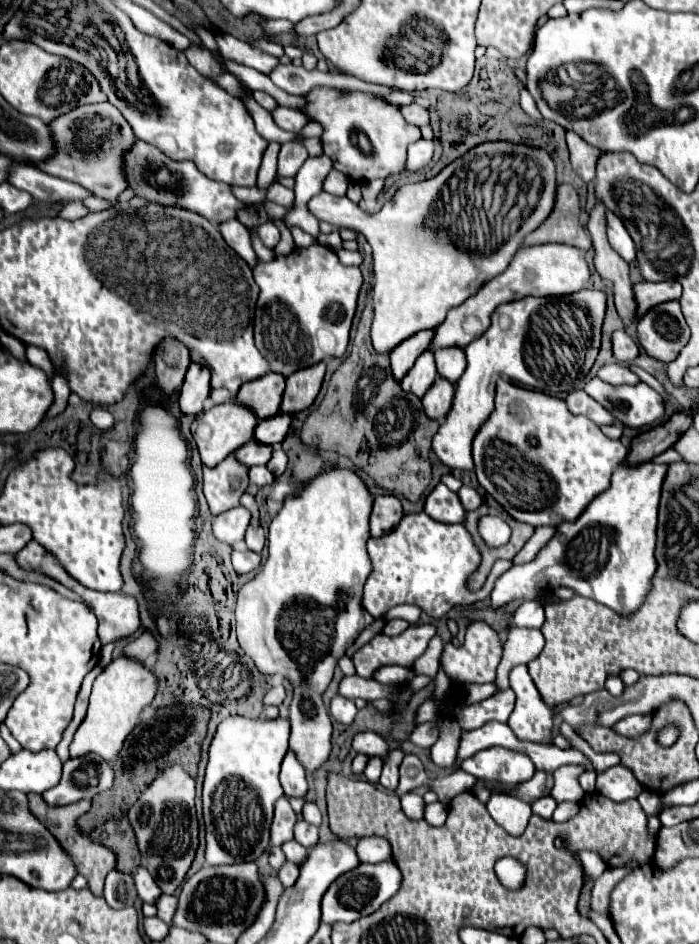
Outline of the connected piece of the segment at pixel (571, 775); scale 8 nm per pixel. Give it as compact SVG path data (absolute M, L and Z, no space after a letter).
M566 765L562 769L556 769L554 775L554 787L550 791L550 795L562 803L562 801L582 801L584 791L580 785L576 785L578 773L582 773L584 769L578 769L578 765Z

